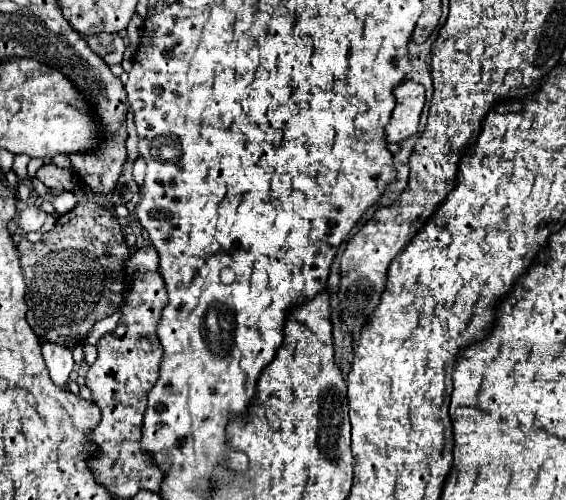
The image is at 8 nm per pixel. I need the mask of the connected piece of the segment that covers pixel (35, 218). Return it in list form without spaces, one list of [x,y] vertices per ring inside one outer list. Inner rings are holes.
[[[31,206],[31,208],[25,208],[25,210],[19,214],[17,224],[19,224],[19,228],[21,228],[23,232],[41,230],[41,226],[43,226],[43,222],[45,222],[45,216],[47,216],[47,214],[45,214],[41,208]]]

